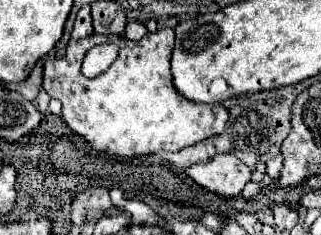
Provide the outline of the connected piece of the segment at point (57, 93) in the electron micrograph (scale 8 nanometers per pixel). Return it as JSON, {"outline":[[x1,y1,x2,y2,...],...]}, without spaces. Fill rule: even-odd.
{"outline":[[160,28,154,34,146,34,138,42,130,42,124,36,88,36,80,40,70,40,68,50,64,58,46,58,44,60,44,82,42,88,50,94,50,98,56,98,62,102,62,120,78,134,82,136,92,150,106,152,112,156,122,158,134,158,144,154,154,154,160,150,182,150,186,146,192,146,208,136,220,134,228,120,228,110,222,104,194,104,180,96,172,86,172,74,170,74,170,54,174,46,174,30,172,28],[102,42,114,42,120,46,120,54,116,62,100,76,86,78,80,72,84,54]]}

